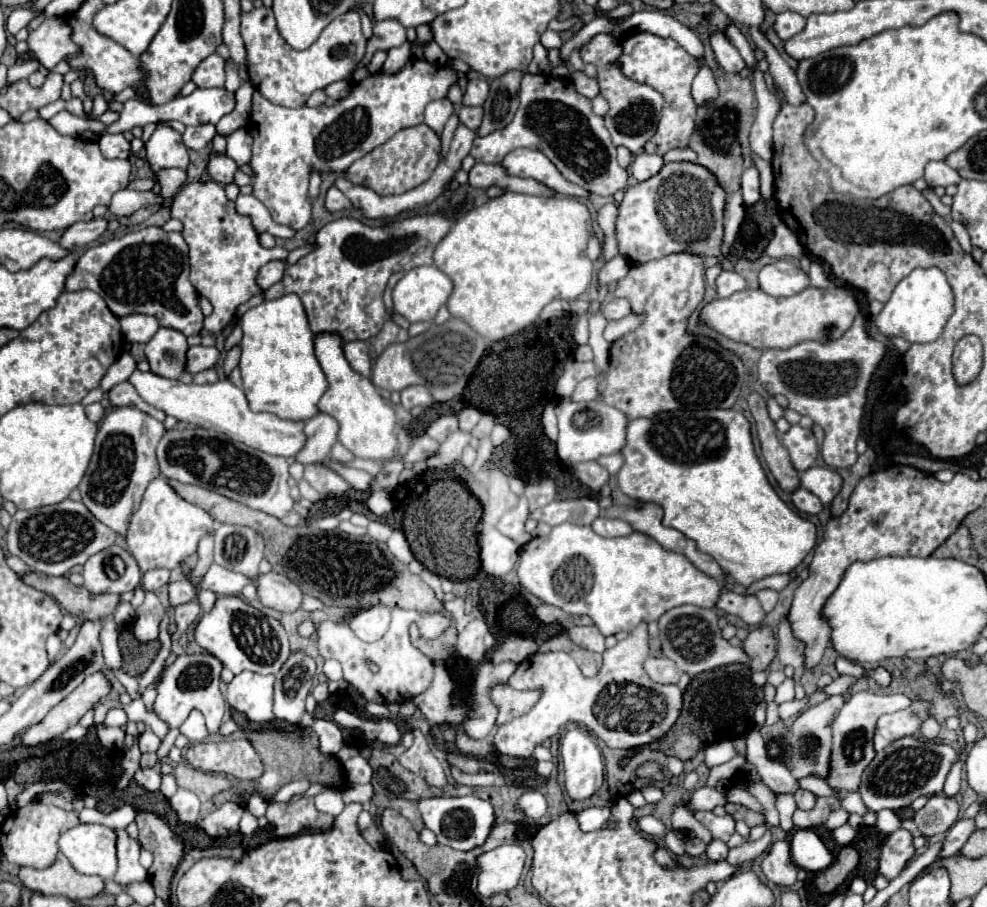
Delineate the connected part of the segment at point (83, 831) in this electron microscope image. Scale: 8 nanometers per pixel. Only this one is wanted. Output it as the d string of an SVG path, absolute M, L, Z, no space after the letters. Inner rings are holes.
M80 823L60 835L58 847L82 875L112 879L116 873L116 833L110 827Z

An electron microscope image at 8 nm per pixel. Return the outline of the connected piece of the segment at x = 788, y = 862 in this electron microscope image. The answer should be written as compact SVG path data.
M776 841L770 845L762 859L762 873L780 887L792 887L796 883L798 867L790 857L788 841Z

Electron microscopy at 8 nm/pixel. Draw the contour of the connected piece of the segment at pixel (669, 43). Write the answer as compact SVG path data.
M632 33L622 39L624 53L618 59L622 63L622 73L628 79L646 83L658 89L664 95L664 109L658 123L658 131L648 143L644 145L646 153L664 155L674 147L686 147L688 137L694 131L694 117L696 117L696 103L692 97L692 81L700 71L700 61L686 53L674 39L658 37L652 33Z

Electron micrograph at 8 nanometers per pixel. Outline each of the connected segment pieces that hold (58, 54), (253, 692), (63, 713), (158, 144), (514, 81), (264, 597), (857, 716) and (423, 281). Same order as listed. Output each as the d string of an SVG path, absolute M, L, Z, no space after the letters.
M46 17L38 29L34 29L28 39L26 39L28 47L34 51L34 55L38 57L38 61L46 67L52 69L56 63L66 60L70 55L80 55L80 47L76 43L72 43L72 27L64 17Z
M242 671L230 681L226 689L226 701L250 721L272 721L272 687L274 675Z
M102 671L92 673L64 701L52 707L40 723L32 725L28 731L22 733L22 745L40 745L58 737L68 727L76 725L86 711L98 705L110 693L110 689L112 685Z
M162 123L146 143L146 159L150 161L154 171L158 171L160 167L188 169L189 165L188 149L182 143L182 135Z
M510 71L502 77L490 81L490 95L484 103L484 119L476 135L490 135L496 129L504 129L516 109L518 109L518 89L520 89L520 71Z
M270 571L256 579L260 603L276 611L296 611L302 603L302 591L288 577Z
M860 691L854 693L844 707L840 709L838 717L832 723L834 729L834 747L832 747L832 771L828 777L828 783L838 787L838 789L850 789L856 791L860 785L860 775L866 769L866 765L874 759L874 747L872 747L872 735L874 735L874 727L876 721L882 713L894 713L894 711L902 711L904 707L908 707L908 703L912 703L906 695L876 695L876 693L868 693L868 691Z
M422 265L422 267L414 267L410 271L404 273L404 277L396 283L394 291L392 291L392 299L394 299L394 311L404 315L410 323L418 323L418 321L434 321L438 309L442 305L446 305L446 301L452 295L452 281L448 279L448 275L444 275L438 267L430 265Z

